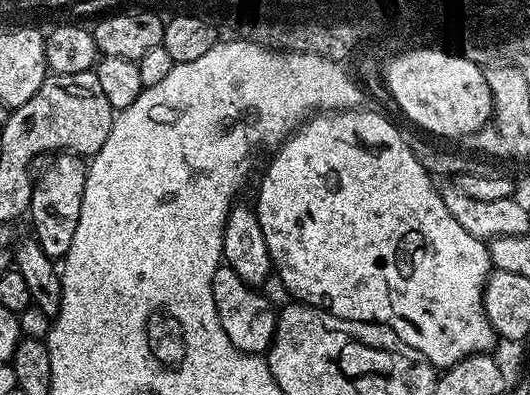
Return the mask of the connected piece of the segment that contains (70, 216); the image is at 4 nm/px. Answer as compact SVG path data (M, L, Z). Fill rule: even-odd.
M59 152L54 155L52 167L45 176L34 179L29 219L35 229L32 230L33 236L41 244L45 256L52 260L66 258L69 244L73 244L73 232L77 232L77 220L81 220L81 200L85 196L87 168L88 163L78 153Z

